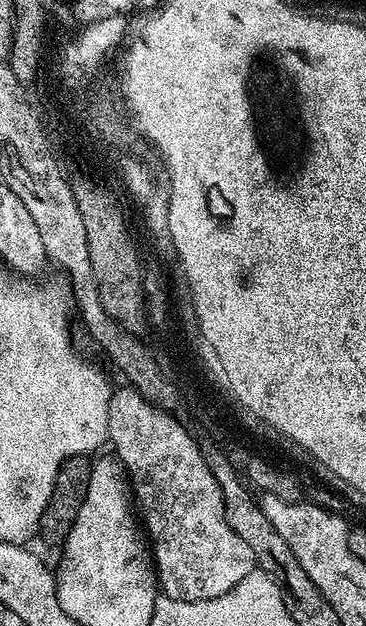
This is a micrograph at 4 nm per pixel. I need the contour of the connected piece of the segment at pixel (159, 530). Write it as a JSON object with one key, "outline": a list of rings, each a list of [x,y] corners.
{"outline":[[[173,453],[173,459],[169,457],[167,465],[147,467],[149,463],[153,461],[145,461],[143,465],[137,463],[137,467],[143,469],[137,473],[143,477],[147,477],[147,473],[155,473],[153,491],[133,491],[133,497],[145,526],[146,536],[149,538],[158,588],[173,599],[200,601],[217,599],[217,595],[225,595],[225,591],[233,591],[237,583],[248,580],[257,569],[255,556],[225,519],[221,487],[217,479],[213,479],[213,471],[207,466],[206,456],[187,461],[181,455]]]}

